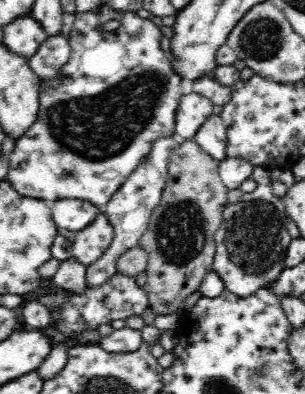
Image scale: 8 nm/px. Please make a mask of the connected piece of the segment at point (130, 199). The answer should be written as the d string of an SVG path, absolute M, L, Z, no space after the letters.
M173 134L156 137L156 140L152 141L145 159L137 165L137 169L125 179L121 187L113 193L111 199L104 203L102 214L110 221L113 228L113 239L107 251L105 251L105 255L86 268L86 289L105 285L116 273L117 258L128 249L137 247L140 237L147 231L151 214L159 205L163 189L167 185L169 159L172 156L172 149L181 141L180 137Z

